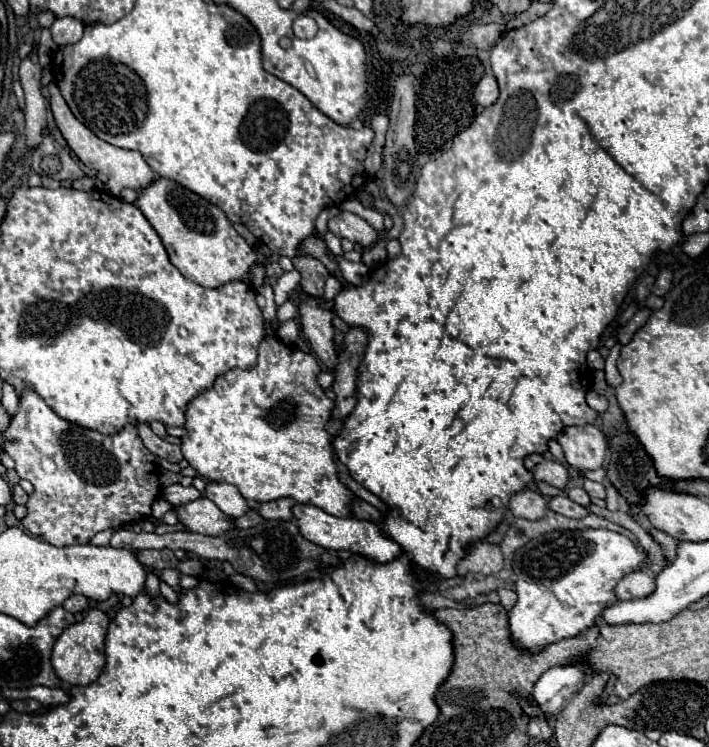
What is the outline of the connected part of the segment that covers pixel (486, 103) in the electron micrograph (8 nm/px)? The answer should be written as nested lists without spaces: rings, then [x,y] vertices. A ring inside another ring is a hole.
[[[484,75],[478,81],[478,85],[474,89],[474,99],[482,107],[490,107],[498,99],[498,83],[496,83],[494,75]]]

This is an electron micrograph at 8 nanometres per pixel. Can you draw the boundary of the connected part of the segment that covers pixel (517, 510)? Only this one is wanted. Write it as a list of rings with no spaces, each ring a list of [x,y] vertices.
[[[524,489],[520,493],[516,493],[510,503],[508,503],[510,511],[514,517],[522,517],[522,519],[542,519],[548,511],[548,503],[546,499],[536,493],[536,491],[530,491],[530,489]]]

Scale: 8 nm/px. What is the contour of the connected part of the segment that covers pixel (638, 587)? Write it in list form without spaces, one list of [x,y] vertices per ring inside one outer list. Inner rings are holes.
[[[636,571],[620,579],[616,587],[616,597],[622,599],[638,599],[638,595],[650,595],[654,591],[654,577],[644,571]]]

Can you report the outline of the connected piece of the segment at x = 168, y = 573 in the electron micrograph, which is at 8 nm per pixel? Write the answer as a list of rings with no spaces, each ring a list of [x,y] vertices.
[[[164,569],[164,571],[154,571],[156,575],[160,575],[174,591],[180,591],[180,585],[178,585],[178,579],[180,579],[180,571],[178,569]]]

